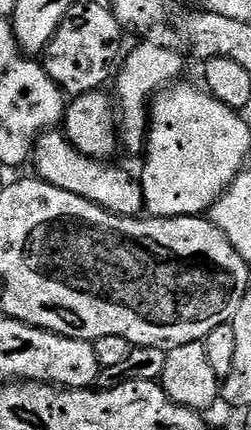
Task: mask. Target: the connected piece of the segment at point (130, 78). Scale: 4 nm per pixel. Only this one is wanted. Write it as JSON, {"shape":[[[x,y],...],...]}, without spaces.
{"shape":[[[141,42],[141,45],[130,56],[128,53],[124,57],[123,63],[115,76],[115,85],[117,84],[115,100],[119,105],[121,119],[119,134],[124,147],[126,144],[131,151],[137,153],[142,151],[149,130],[149,109],[153,97],[161,89],[168,88],[170,84],[182,79],[181,71],[185,68],[186,60],[186,57],[180,51],[174,50],[172,47],[162,46],[160,43],[157,43],[158,45],[149,43],[157,42]]]}

